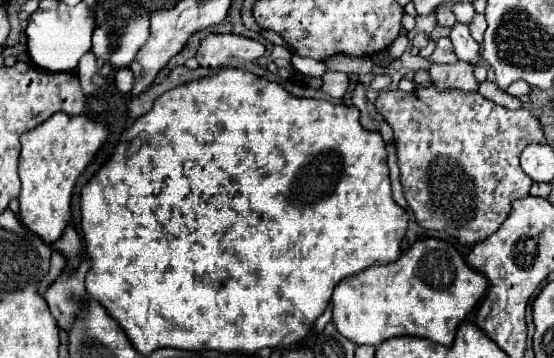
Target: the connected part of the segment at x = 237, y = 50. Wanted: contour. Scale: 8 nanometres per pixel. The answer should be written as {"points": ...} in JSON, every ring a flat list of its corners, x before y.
{"points":[[207,35,201,41,195,59,199,61,201,67,217,69,217,67,225,67,229,63,229,59,255,61,255,59,263,57,263,53,265,53,263,43,247,39,247,37,239,37,239,35]]}

